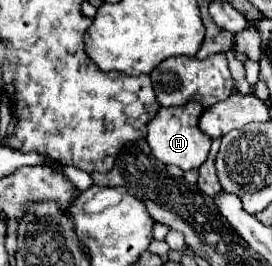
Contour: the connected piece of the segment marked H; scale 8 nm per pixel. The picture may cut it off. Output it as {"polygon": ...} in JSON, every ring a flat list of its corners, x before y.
{"polygon":[[188,102,184,106,172,106,172,108,160,108,158,114,152,118,152,122,148,124,148,144,152,148,152,154,164,162,164,164,174,164,182,170,192,170,192,168,200,168,210,152,210,144,212,138,208,138,208,134,204,134,198,128,198,118,202,114,204,108,200,108,198,102]]}

